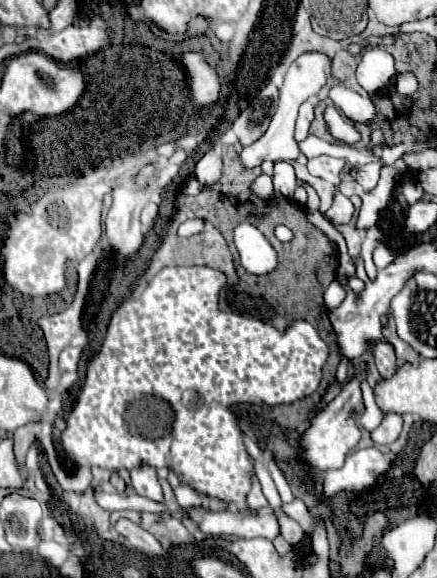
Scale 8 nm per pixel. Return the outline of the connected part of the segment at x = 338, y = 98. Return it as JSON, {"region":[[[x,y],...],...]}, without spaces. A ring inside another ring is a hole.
{"region":[[[332,87],[330,99],[334,105],[352,121],[352,123],[362,123],[368,125],[376,117],[376,107],[374,101],[366,95],[360,95],[348,87]]]}

